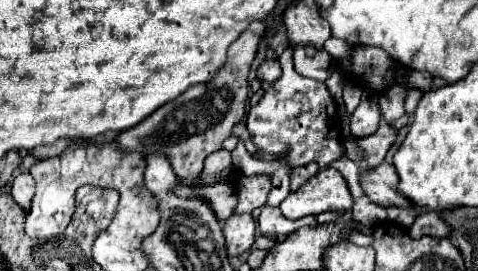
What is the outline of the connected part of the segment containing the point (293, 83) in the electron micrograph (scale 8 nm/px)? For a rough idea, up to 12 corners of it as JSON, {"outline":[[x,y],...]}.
{"outline":[[279,57],[281,77],[247,115],[259,151],[293,167],[341,157],[325,83]]}

